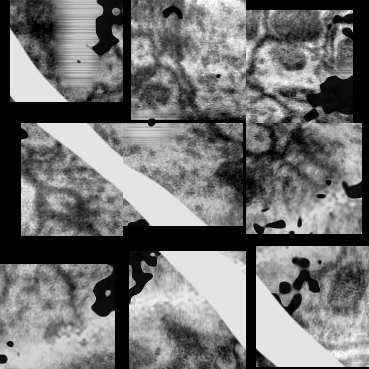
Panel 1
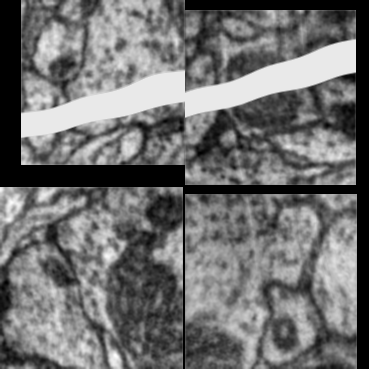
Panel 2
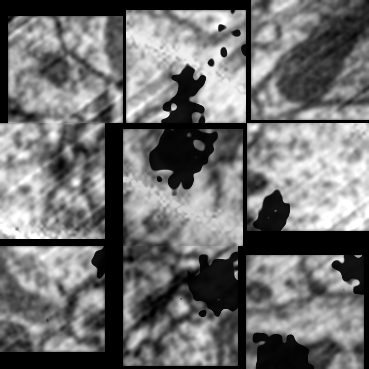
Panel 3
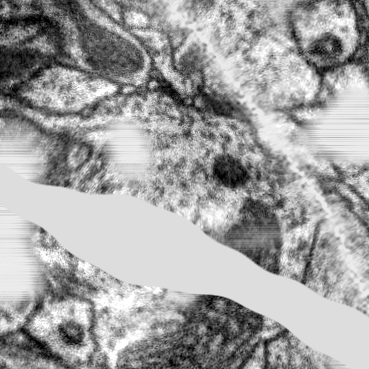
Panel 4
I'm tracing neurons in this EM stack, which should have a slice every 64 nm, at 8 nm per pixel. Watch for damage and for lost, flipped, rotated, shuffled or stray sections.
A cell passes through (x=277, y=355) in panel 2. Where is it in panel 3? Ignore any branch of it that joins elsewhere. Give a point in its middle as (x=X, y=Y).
(x=274, y=276)

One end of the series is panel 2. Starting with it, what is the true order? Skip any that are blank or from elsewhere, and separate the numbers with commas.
2, 4, 3, 1

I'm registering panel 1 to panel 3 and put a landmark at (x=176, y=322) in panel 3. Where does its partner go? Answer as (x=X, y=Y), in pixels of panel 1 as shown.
(x=297, y=170)

